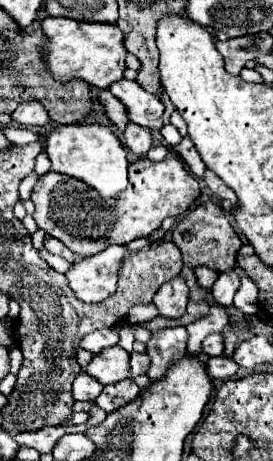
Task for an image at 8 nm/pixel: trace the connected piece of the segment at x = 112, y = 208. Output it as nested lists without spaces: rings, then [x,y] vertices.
[[[169,152],[161,162],[151,162],[149,158],[131,162],[129,184],[121,196],[101,198],[97,190],[77,178],[47,172],[37,180],[31,200],[35,204],[33,218],[45,234],[55,236],[79,256],[93,256],[111,244],[129,244],[131,240],[149,236],[167,216],[185,214],[199,194],[199,182],[189,176],[181,160]]]

